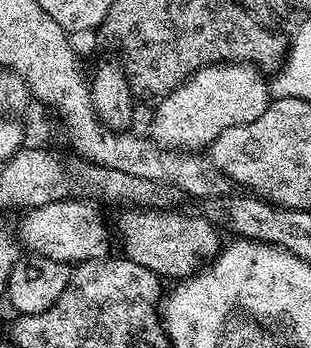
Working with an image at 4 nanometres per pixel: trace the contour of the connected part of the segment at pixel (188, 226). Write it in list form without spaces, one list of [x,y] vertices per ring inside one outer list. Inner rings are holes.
[[[126,208],[116,222],[116,238],[122,241],[121,253],[128,260],[132,260],[142,267],[148,268],[152,273],[158,275],[163,280],[181,280],[191,278],[198,273],[210,259],[218,255],[224,242],[220,240],[220,231],[206,219],[206,215],[201,212],[195,214],[185,214],[179,208]]]

